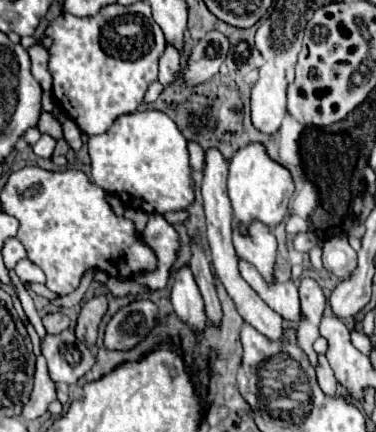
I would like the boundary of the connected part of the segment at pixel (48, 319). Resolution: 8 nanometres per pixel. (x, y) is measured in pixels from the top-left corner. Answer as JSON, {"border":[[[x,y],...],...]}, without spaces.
{"border":[[[53,312],[53,314],[43,316],[43,326],[49,334],[59,334],[59,332],[69,328],[69,318],[61,312]]]}

